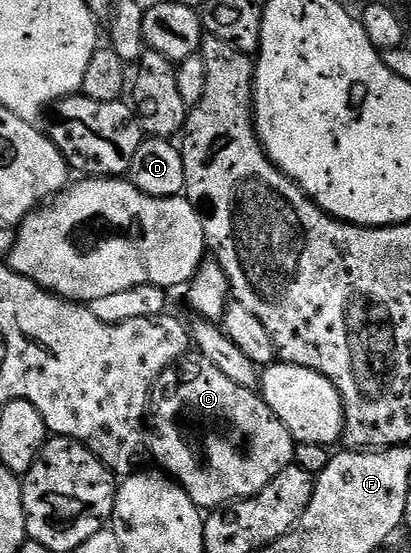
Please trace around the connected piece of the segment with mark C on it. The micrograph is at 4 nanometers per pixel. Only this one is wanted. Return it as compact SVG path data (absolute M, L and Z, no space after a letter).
M183 360L177 366L174 382L167 387L162 398L157 398L152 429L158 432L158 438L155 441L153 438L152 453L158 456L159 463L167 469L163 470L182 486L199 509L214 511L263 493L285 469L290 468L296 442L255 390L232 383L232 379L212 367L210 361L190 360Z

